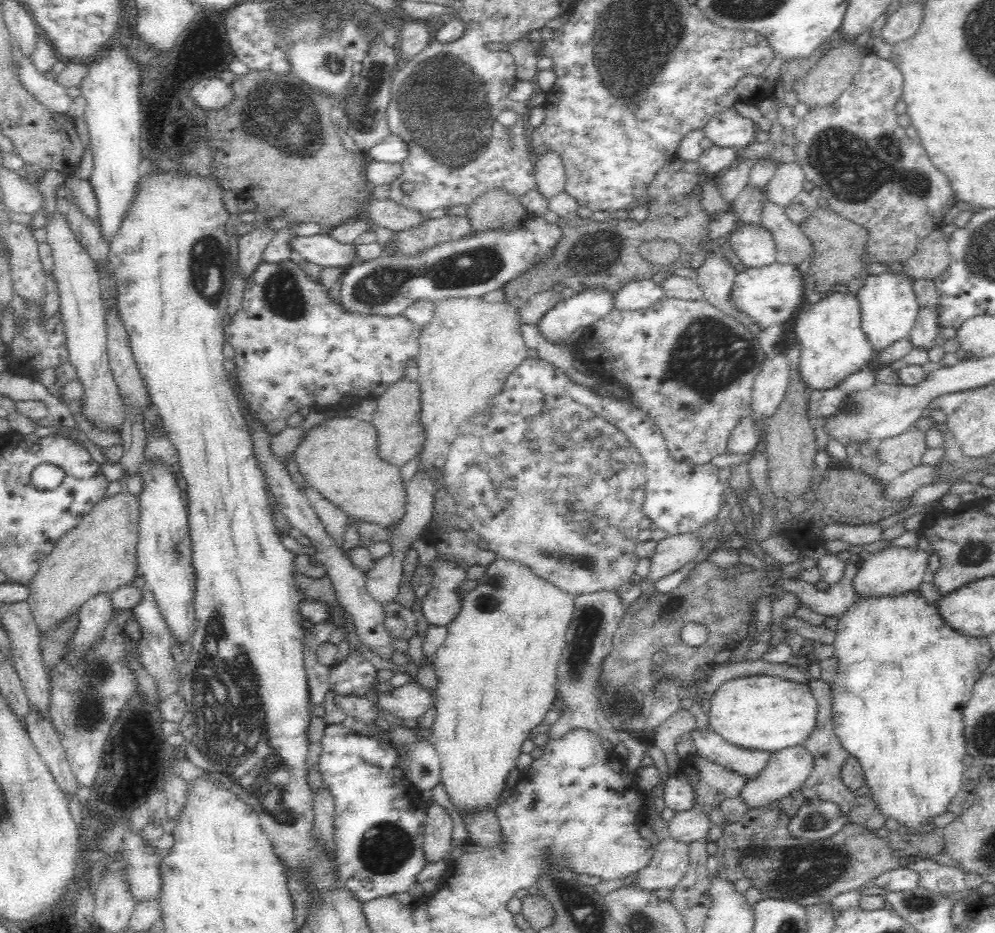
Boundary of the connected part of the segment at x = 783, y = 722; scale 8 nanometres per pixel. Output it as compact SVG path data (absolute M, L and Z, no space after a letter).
M772 675L739 676L724 681L706 707L711 731L730 744L765 751L804 744L817 726L818 703L809 683Z

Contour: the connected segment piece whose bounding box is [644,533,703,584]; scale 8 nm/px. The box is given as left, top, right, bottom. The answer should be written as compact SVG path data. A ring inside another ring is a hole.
M696 533L667 535L657 542L655 553L649 558L649 571L644 580L657 583L662 577L694 560L702 547L702 541Z

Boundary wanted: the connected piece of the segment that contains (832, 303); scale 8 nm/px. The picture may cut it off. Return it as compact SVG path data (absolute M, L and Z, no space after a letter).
M833 290L815 303L804 304L796 314L794 334L801 346L797 366L812 390L839 386L846 376L864 367L875 352L862 329L862 305L851 292L844 294Z

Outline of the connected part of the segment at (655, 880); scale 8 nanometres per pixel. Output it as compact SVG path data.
M672 836L660 838L658 846L648 863L634 876L634 885L656 891L674 888L689 867L689 846Z

